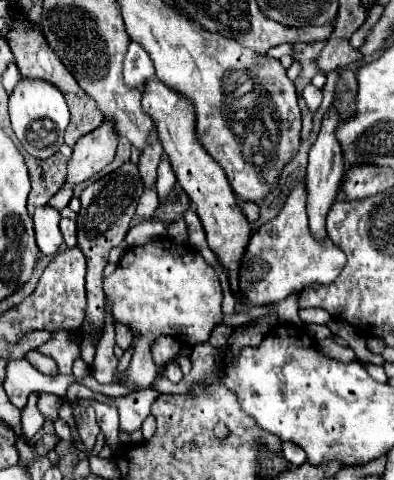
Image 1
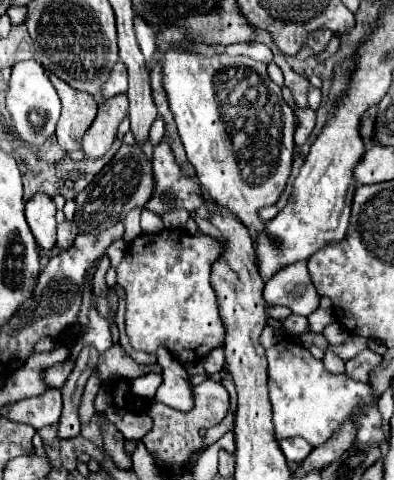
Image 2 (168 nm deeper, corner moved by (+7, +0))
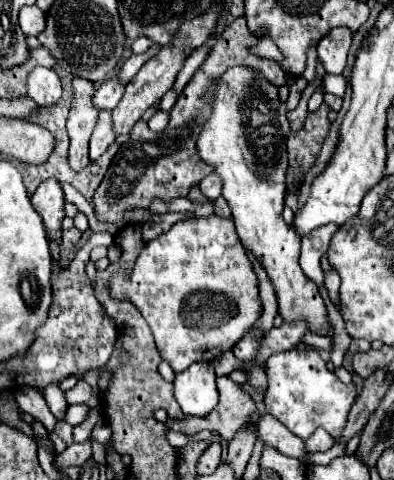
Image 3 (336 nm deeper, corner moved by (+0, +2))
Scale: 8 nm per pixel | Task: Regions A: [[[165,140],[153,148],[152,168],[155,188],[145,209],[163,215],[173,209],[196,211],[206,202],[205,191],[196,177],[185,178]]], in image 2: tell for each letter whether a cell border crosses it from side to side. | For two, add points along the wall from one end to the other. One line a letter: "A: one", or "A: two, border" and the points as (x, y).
A: one

